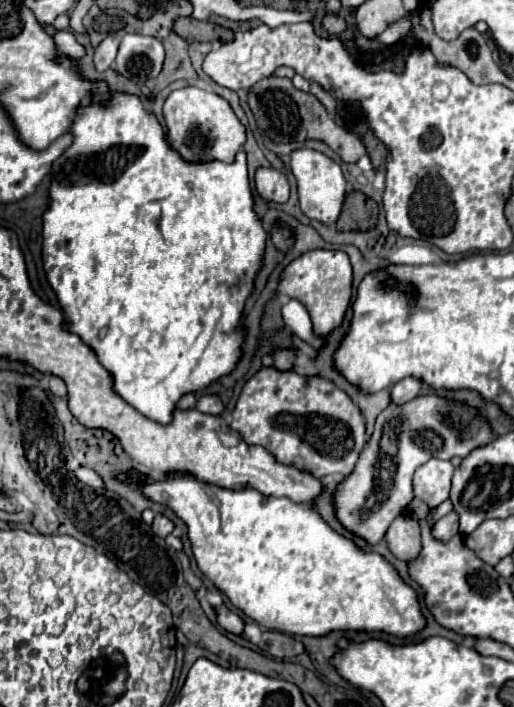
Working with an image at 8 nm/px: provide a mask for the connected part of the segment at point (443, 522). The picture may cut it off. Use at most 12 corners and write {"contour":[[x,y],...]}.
{"contour":[[447,513],[433,525],[437,541],[449,541],[459,533],[459,515]]}

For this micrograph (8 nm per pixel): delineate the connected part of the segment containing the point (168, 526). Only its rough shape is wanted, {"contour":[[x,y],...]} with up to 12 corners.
{"contour":[[155,515],[153,533],[167,537],[175,527],[165,515]]}

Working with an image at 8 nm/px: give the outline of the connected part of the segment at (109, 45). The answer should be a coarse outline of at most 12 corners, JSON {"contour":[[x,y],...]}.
{"contour":[[109,35],[93,57],[97,71],[111,67],[119,39]]}

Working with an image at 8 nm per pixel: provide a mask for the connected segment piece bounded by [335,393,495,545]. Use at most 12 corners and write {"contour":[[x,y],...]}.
{"contour":[[435,393],[389,403],[335,495],[371,545],[429,459],[495,439],[479,409]]}

